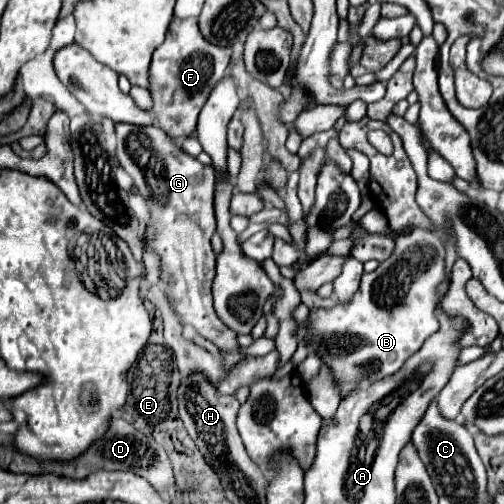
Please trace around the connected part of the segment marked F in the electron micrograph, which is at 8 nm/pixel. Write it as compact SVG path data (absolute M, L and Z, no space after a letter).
M196 18L170 22L166 40L154 50L148 70L150 96L154 102L152 112L170 138L190 138L196 134L198 114L206 104L210 90L214 90L214 86L224 78L230 52L230 48L220 48L206 42L198 30Z

